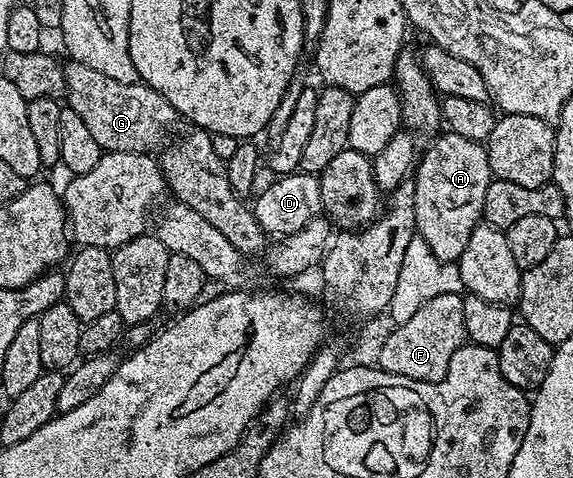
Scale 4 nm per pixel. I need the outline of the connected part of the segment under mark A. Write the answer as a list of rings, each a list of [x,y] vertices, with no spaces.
[[[449,131],[431,141],[434,142],[424,149],[412,174],[416,233],[428,243],[438,261],[456,263],[464,255],[472,231],[483,220],[484,199],[492,180],[490,164],[483,142],[463,139]]]

